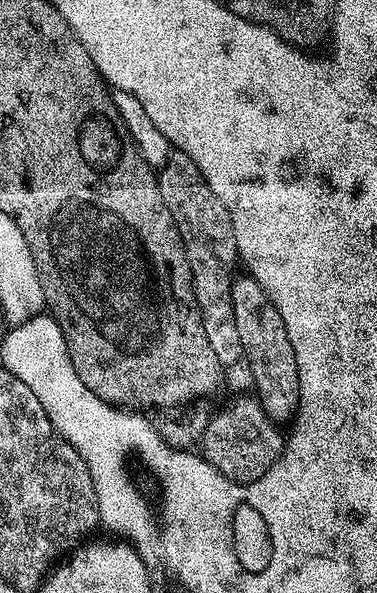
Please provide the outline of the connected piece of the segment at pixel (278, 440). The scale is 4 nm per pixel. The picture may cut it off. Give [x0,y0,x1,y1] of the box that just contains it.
[200,396,286,486]

